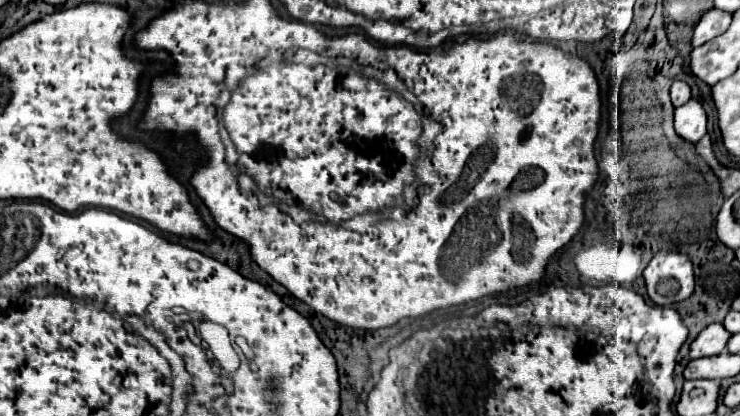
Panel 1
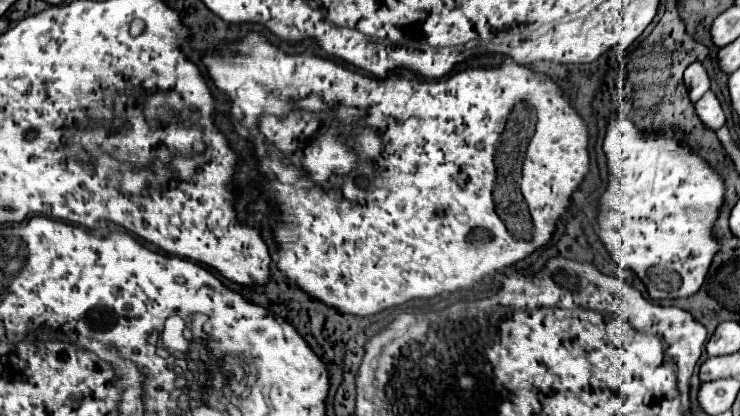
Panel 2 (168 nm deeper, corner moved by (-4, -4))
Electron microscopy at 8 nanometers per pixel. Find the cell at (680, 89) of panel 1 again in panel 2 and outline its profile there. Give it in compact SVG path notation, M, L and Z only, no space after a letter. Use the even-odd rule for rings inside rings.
M693 62L687 70L685 70L685 84L689 88L689 98L691 102L697 102L709 88L711 88L711 80L707 74L707 68L701 62Z

